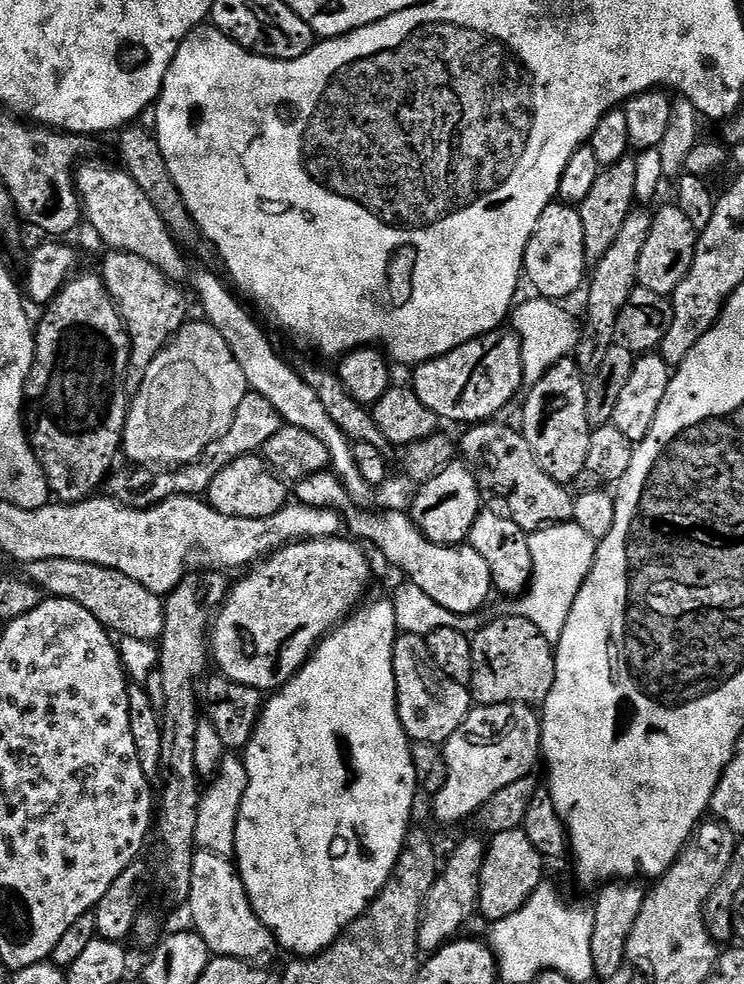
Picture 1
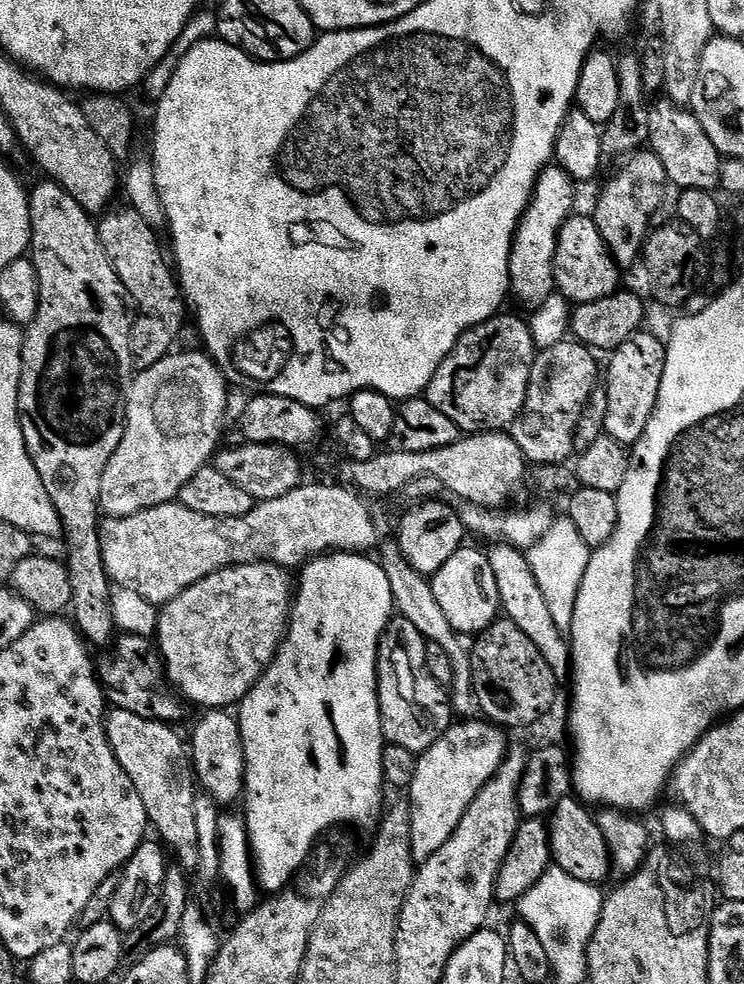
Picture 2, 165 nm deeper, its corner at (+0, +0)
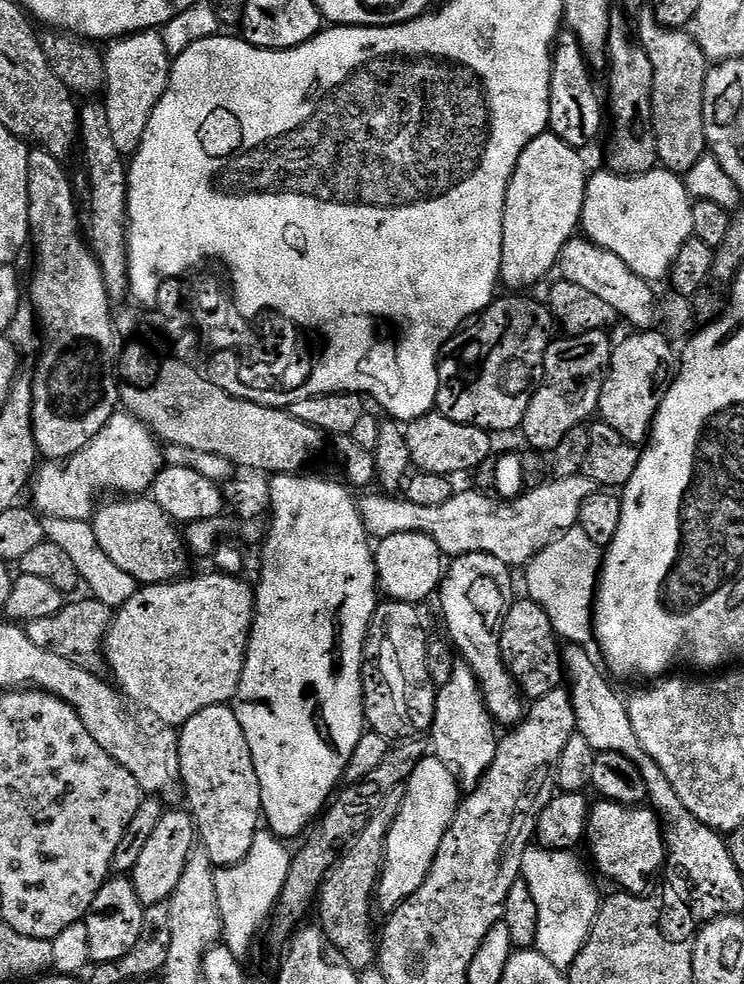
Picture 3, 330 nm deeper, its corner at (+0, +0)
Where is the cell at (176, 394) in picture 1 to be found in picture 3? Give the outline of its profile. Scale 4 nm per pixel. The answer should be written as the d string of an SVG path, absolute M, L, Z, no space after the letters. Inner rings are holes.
M118 410L82 451L69 456L67 460L41 463L31 481L30 496L32 492L36 499L35 511L41 517L91 521L101 499L100 492L123 494L128 498L144 496L151 489L161 467L162 448L154 439L152 429L137 416Z

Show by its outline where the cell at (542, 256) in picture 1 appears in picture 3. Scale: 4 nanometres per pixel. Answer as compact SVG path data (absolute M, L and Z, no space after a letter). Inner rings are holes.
M568 240L559 256L558 272L563 279L574 282L574 286L582 286L582 290L590 290L590 294L598 294L602 302L614 306L617 317L621 321L629 320L633 329L648 330L657 323L658 296L652 293L653 285L634 274L634 270L630 270L630 266L626 266L626 262L618 258L618 254L598 246L592 240Z

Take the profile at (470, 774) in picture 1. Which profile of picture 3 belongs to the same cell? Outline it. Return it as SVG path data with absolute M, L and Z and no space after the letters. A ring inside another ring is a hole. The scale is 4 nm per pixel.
M435 754L426 755L418 766L414 766L414 774L403 785L402 791L404 801L400 808L395 809L396 817L384 839L384 859L374 889L375 903L379 907L381 904L385 910L397 908L407 896L416 893L418 886L422 886L462 799L462 789L455 772Z

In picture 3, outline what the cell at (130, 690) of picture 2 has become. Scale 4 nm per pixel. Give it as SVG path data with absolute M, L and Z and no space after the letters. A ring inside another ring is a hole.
M87 599L65 603L64 608L58 610L58 614L50 614L50 618L27 621L26 631L34 646L42 646L42 650L50 650L50 654L58 654L58 658L96 670L102 664L104 638L114 619L114 612L100 600Z

